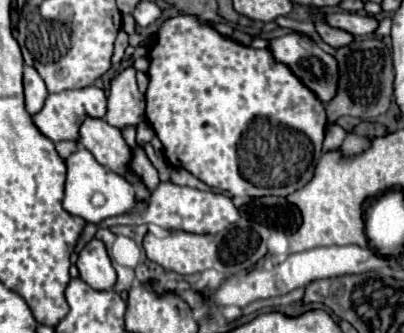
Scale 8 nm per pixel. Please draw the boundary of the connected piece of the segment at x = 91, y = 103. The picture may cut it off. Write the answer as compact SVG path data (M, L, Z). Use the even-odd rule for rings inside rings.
M90 86L82 90L70 90L50 94L44 108L32 116L36 128L52 142L78 140L78 124L86 118L104 118L106 96L104 90Z

